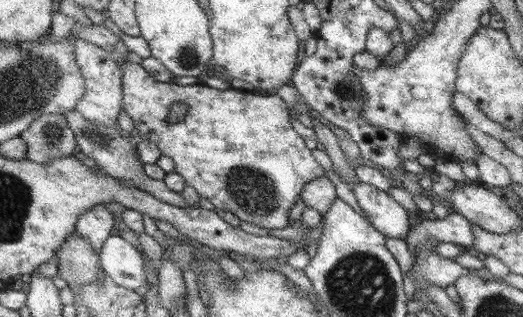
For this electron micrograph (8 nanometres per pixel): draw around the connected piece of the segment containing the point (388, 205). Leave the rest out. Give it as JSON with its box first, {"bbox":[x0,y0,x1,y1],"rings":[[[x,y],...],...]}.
{"bbox":[352,182,409,239],"rings":[[[357,182],[352,188],[356,202],[378,231],[390,238],[403,239],[409,226],[407,210],[386,191]]]}

